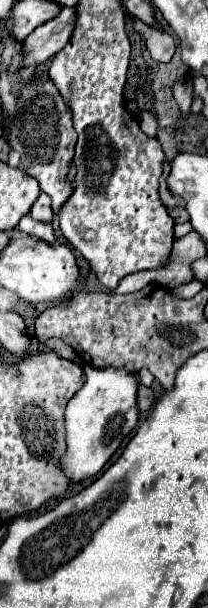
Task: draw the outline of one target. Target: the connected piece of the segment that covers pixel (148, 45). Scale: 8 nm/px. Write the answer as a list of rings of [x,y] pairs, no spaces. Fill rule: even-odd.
[[[135,19],[135,31],[141,33],[145,49],[153,60],[163,63],[171,60],[175,51],[175,41],[169,33],[159,31],[159,29],[149,29],[139,19]]]

